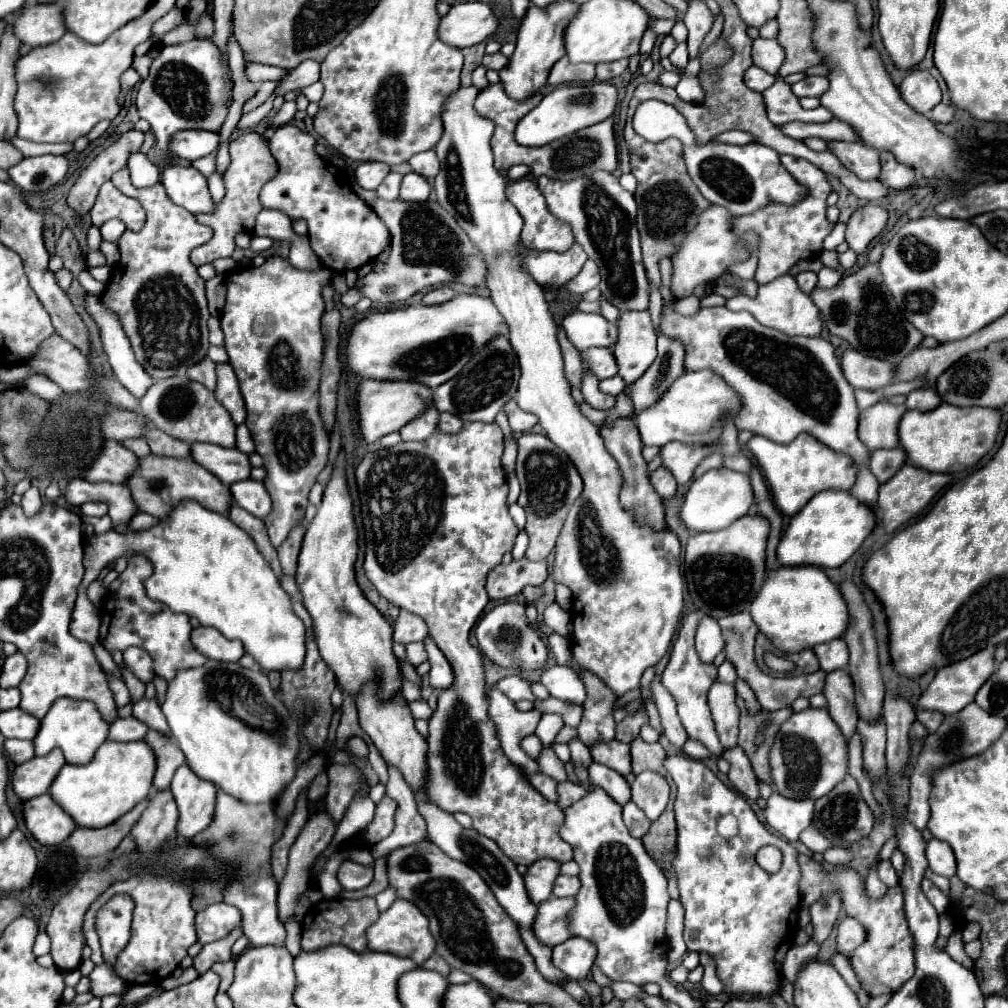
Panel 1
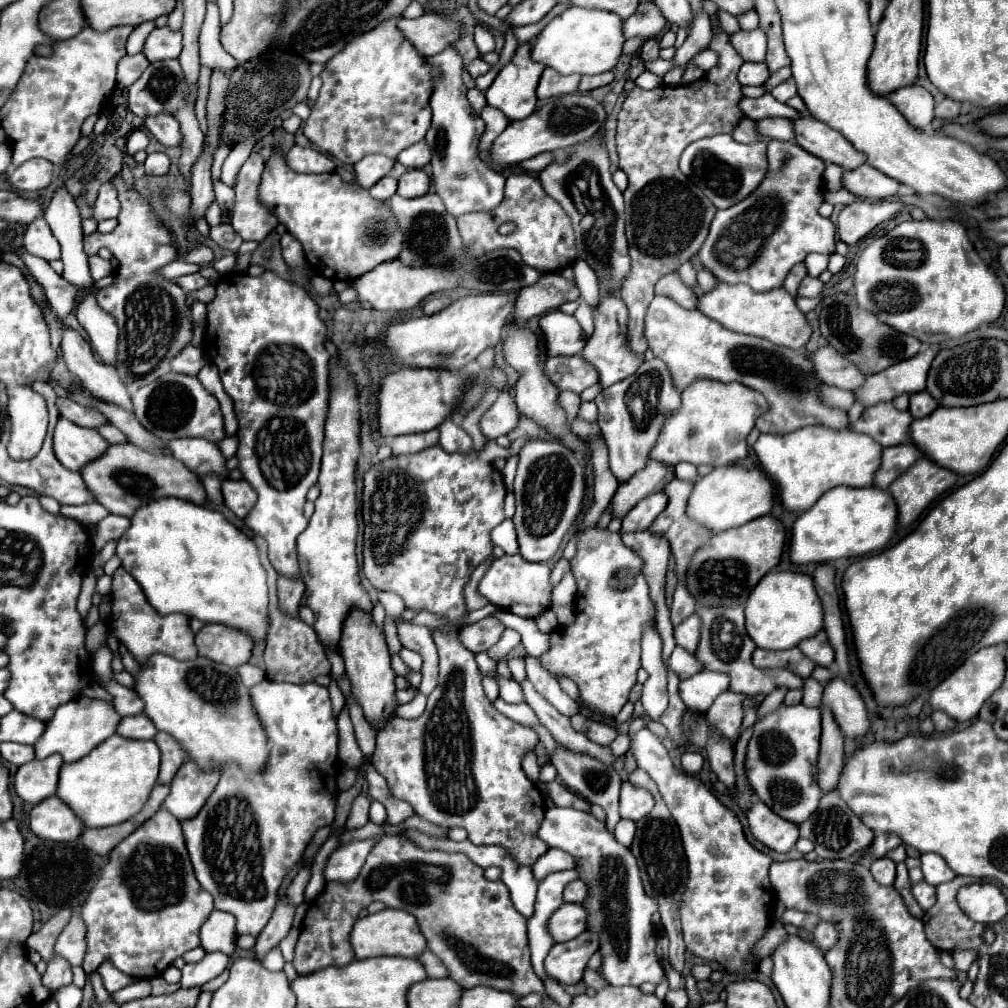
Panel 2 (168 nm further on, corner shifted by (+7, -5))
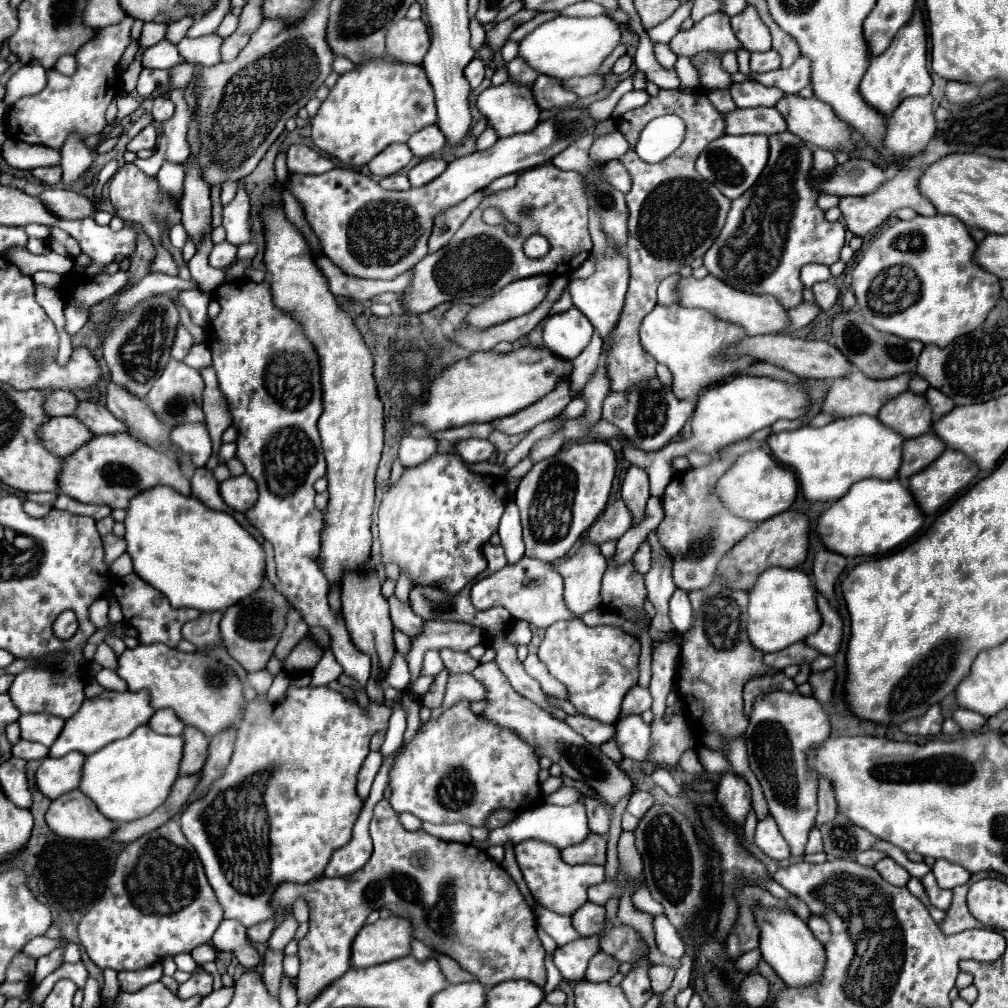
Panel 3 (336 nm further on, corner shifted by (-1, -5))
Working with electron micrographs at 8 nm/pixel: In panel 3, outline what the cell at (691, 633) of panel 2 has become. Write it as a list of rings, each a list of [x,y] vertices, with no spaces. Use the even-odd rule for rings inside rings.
[[[676,589],[672,593],[672,599],[670,599],[670,619],[672,619],[672,625],[676,627],[678,633],[686,633],[690,627],[692,627],[692,607],[690,607],[690,599],[688,599],[688,593]]]

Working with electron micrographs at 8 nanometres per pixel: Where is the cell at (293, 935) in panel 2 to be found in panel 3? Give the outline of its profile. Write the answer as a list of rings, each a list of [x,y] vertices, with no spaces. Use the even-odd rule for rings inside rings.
[[[285,955],[283,959],[283,969],[287,976],[294,978],[298,975],[300,960],[298,955]]]

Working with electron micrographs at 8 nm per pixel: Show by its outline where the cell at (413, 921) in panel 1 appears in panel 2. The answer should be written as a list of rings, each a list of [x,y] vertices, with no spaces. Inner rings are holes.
[[[384,909],[372,915],[366,915],[364,919],[358,919],[352,935],[350,935],[350,943],[354,947],[356,959],[366,959],[366,957],[380,957],[380,955],[396,955],[396,957],[420,957],[428,947],[426,947],[426,939],[420,933],[420,927],[416,923],[416,919],[400,909]]]

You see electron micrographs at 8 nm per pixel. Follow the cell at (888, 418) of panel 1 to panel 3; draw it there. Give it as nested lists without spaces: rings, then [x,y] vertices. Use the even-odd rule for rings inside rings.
[[[904,391],[896,399],[888,401],[880,413],[878,419],[886,425],[898,431],[904,439],[924,435],[932,429],[932,409],[928,407],[928,401],[924,395]]]

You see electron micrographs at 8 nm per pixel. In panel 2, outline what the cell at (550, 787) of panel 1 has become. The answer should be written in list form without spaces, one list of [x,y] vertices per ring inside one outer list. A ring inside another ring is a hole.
[[[548,807],[538,837],[550,847],[570,853],[576,859],[578,877],[588,885],[588,895],[582,901],[582,907],[588,913],[588,931],[596,933],[600,939],[602,977],[610,985],[640,987],[646,981],[660,985],[664,981],[664,971],[660,959],[656,959],[658,933],[652,925],[652,915],[658,911],[658,903],[644,891],[632,851],[614,839],[604,821],[572,807]]]

